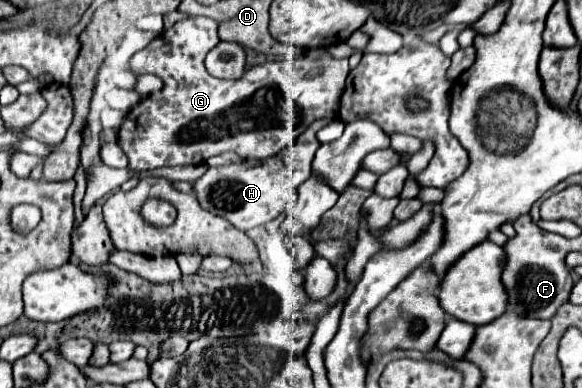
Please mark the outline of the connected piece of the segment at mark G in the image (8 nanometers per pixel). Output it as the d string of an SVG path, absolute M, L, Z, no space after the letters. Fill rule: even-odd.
M188 17L178 21L172 29L160 33L148 47L138 51L130 59L130 69L136 75L154 73L164 81L164 89L158 95L142 99L124 119L118 131L118 143L128 155L128 169L152 171L158 167L174 165L202 165L206 159L232 151L244 159L268 159L294 145L298 133L304 133L308 125L324 115L338 115L340 97L344 93L348 77L348 59L332 57L324 47L308 49L302 57L292 61L266 61L244 71L240 79L216 79L204 67L206 53L218 43L216 23L208 17Z

